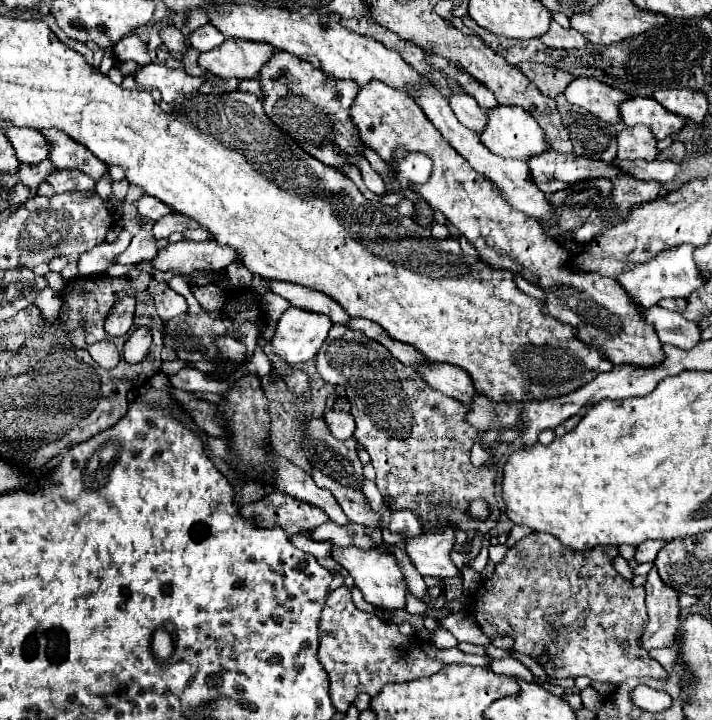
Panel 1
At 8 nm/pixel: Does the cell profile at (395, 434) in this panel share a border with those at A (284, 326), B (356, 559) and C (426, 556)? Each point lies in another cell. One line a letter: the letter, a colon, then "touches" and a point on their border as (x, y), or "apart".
A: touches (324, 341)
B: apart
C: touches (444, 528)

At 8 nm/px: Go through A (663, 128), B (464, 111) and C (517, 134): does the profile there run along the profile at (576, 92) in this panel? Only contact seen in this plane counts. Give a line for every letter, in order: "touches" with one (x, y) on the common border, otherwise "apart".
A: touches (619, 111)
B: apart
C: apart

